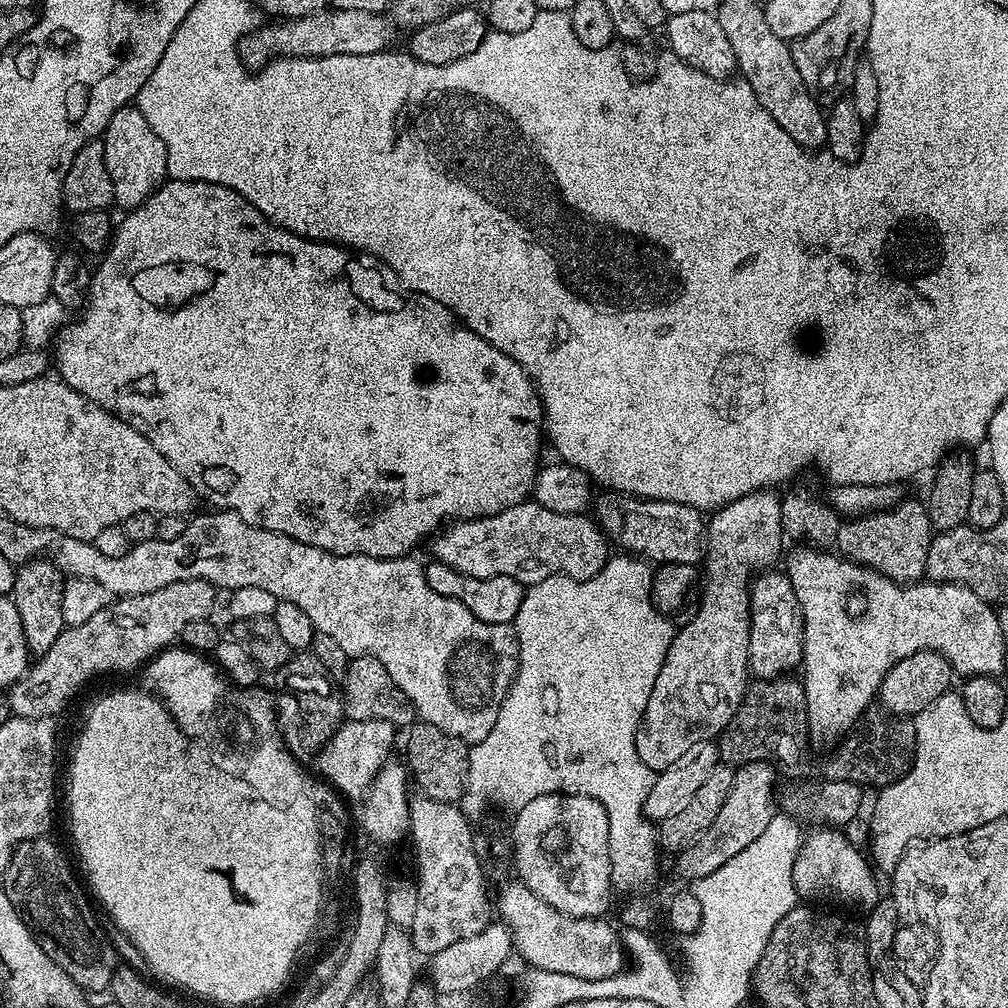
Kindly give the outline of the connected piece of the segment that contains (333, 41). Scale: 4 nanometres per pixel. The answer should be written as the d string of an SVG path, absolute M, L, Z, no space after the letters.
M325 10L297 20L276 22L273 28L257 27L240 39L243 63L249 69L259 70L273 58L286 56L337 56L350 54L378 54L393 47L394 25L387 15L366 10Z

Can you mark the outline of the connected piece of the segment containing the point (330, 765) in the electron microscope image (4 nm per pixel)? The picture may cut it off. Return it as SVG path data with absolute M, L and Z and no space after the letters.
M348 720L340 725L335 732L327 737L328 745L324 748L320 760L324 765L321 766L319 775L331 787L335 788L341 797L347 798L349 801L359 801L364 798L376 776L382 770L384 764L389 763L392 755L392 743L398 736L397 729L393 728L390 722L382 722L381 720Z

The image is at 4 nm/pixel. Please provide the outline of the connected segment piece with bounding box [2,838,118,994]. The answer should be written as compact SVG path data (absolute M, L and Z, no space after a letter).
M49 838L22 842L14 850L7 870L2 873L2 891L32 932L42 950L85 993L112 987L112 975L118 966L116 952L100 929L72 868L60 848Z

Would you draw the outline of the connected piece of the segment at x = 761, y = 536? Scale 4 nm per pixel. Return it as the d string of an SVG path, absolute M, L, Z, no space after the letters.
M761 490L759 492L751 492L737 500L731 500L725 504L723 508L717 508L711 513L710 519L706 524L706 555L702 561L702 599L698 614L694 614L694 618L688 624L683 625L673 635L672 645L666 654L666 662L662 662L662 670L658 670L658 678L654 678L654 686L650 690L650 702L646 702L646 710L644 717L640 719L640 728L636 732L636 749L638 750L638 758L642 758L642 762L647 768L651 768L653 773L659 774L664 769L670 767L673 758L691 752L696 744L703 740L715 741L721 735L730 722L730 718L734 718L734 714L738 710L738 706L744 701L744 693L748 691L750 681L750 673L748 667L748 647L750 646L750 618L748 612L748 593L750 585L754 577L773 567L772 564L780 556L780 547L784 544L784 528L785 521L782 518L782 501L775 496L775 491Z

